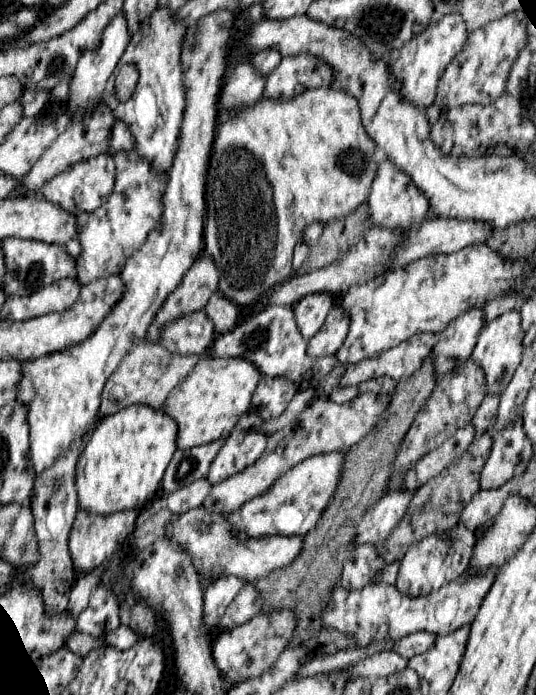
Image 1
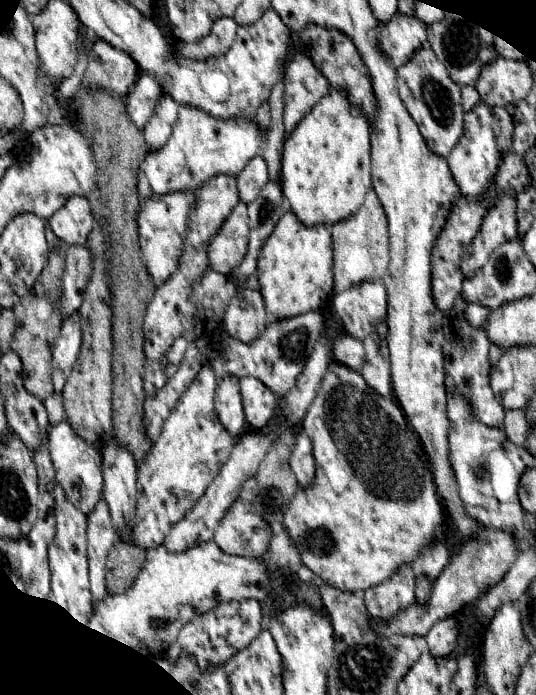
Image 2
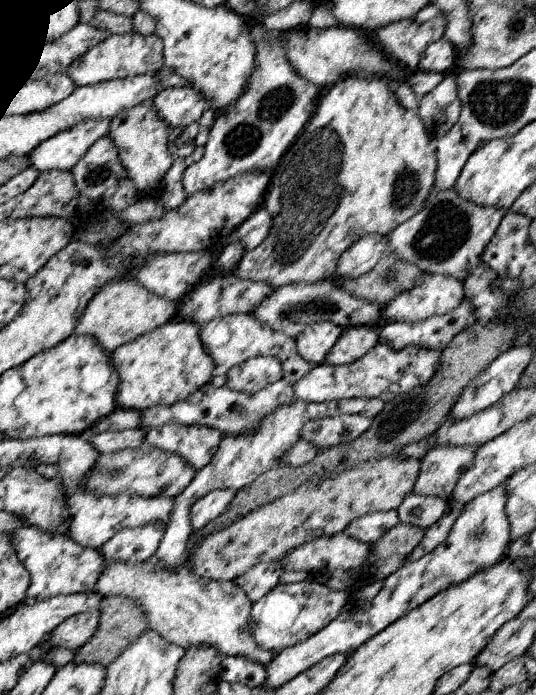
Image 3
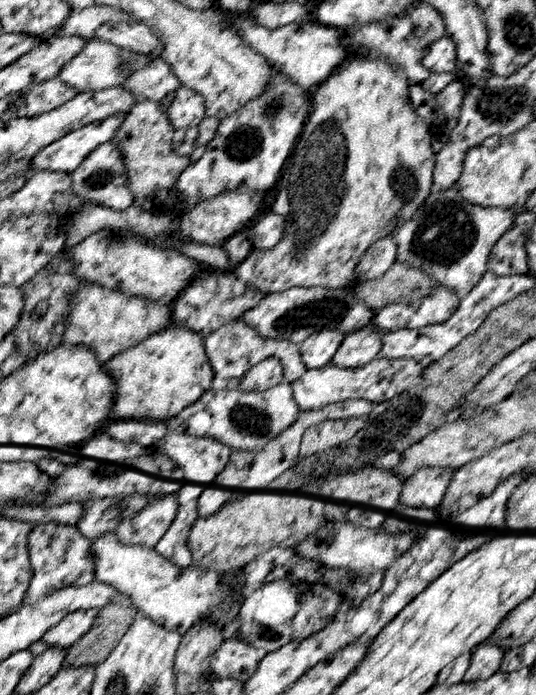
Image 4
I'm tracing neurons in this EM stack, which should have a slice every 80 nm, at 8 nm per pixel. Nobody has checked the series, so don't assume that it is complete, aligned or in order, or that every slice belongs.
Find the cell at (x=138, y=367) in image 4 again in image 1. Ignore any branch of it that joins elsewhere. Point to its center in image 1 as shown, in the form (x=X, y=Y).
(x=208, y=404)

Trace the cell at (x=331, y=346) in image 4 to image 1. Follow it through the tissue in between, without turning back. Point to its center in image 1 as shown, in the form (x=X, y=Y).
(x=310, y=313)

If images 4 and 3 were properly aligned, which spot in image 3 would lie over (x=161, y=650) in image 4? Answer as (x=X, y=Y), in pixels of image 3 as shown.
(x=162, y=660)

